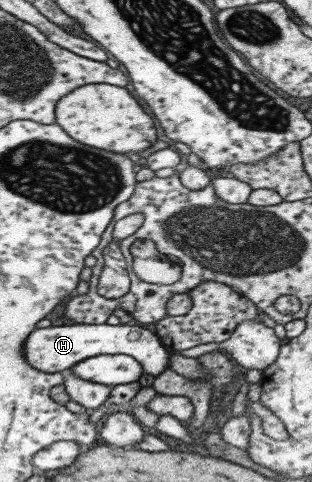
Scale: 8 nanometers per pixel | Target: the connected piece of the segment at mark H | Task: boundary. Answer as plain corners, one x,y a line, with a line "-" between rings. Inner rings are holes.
55,322
50,327
36,328
30,332
24,344
24,355
31,367
43,373
63,373
76,366
78,362
100,356
100,354
126,354
133,356
147,374
158,376
166,370
170,350
164,346
161,338
140,325
107,323
61,325

